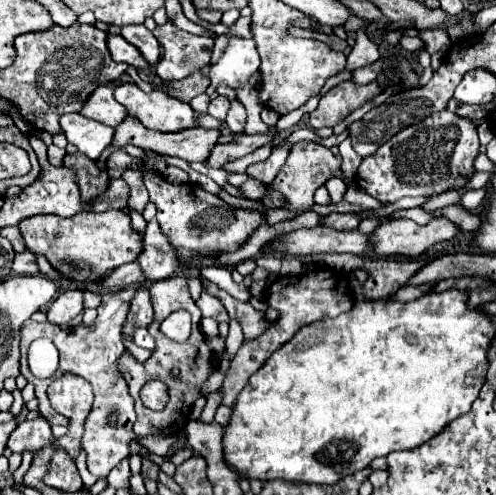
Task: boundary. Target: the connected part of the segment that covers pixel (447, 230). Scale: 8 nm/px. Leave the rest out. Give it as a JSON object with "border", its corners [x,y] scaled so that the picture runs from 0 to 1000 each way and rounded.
{"border":[[[883,438],[859,455],[843,455],[827,442],[794,442],[770,451],[750,475],[754,515],[806,515],[806,519],[847,519],[855,507],[875,499],[879,491],[907,487],[927,471],[927,459],[907,442]]]}

